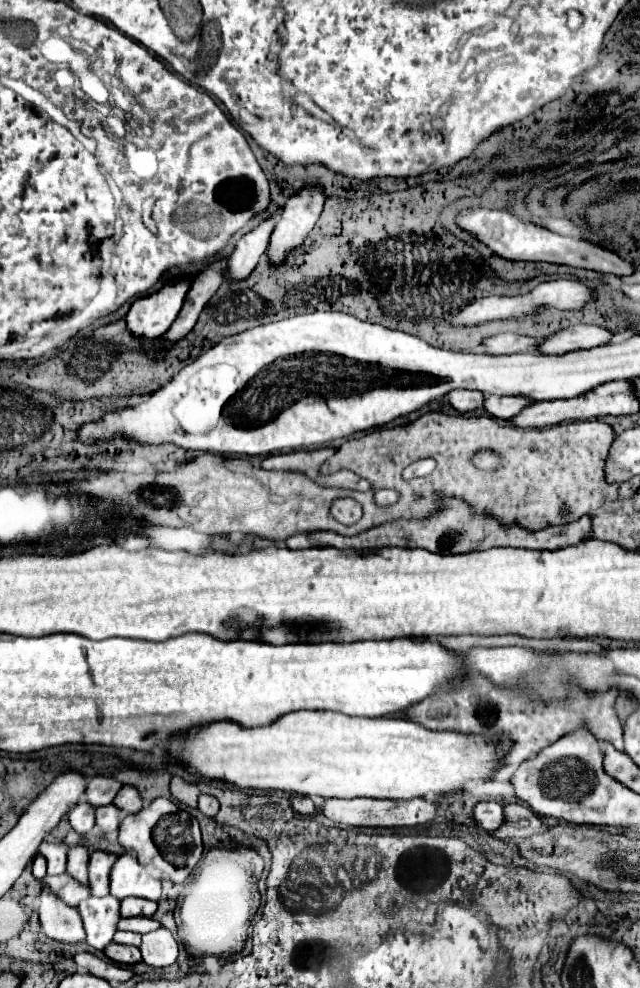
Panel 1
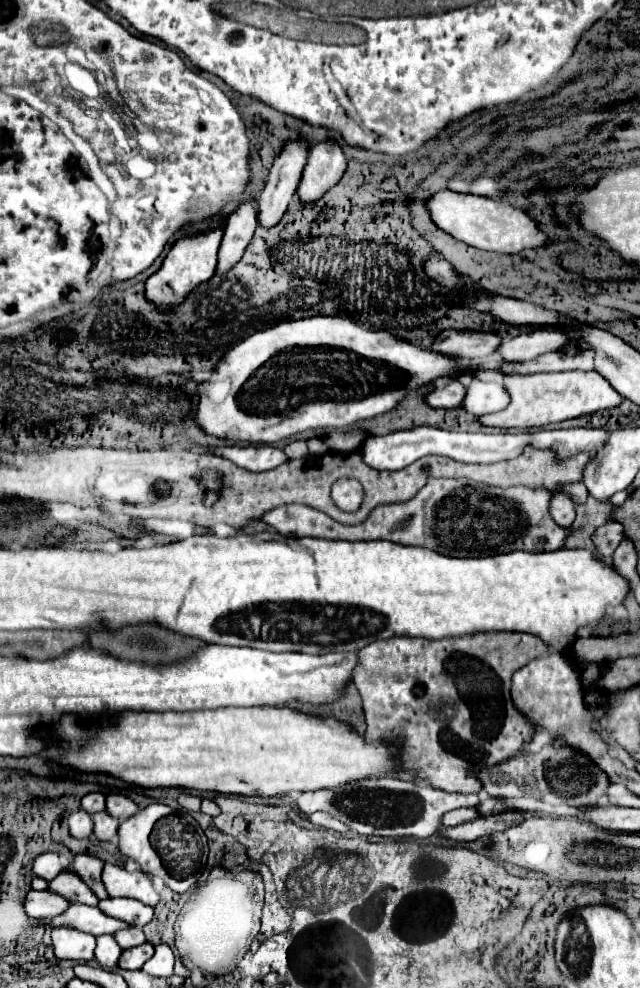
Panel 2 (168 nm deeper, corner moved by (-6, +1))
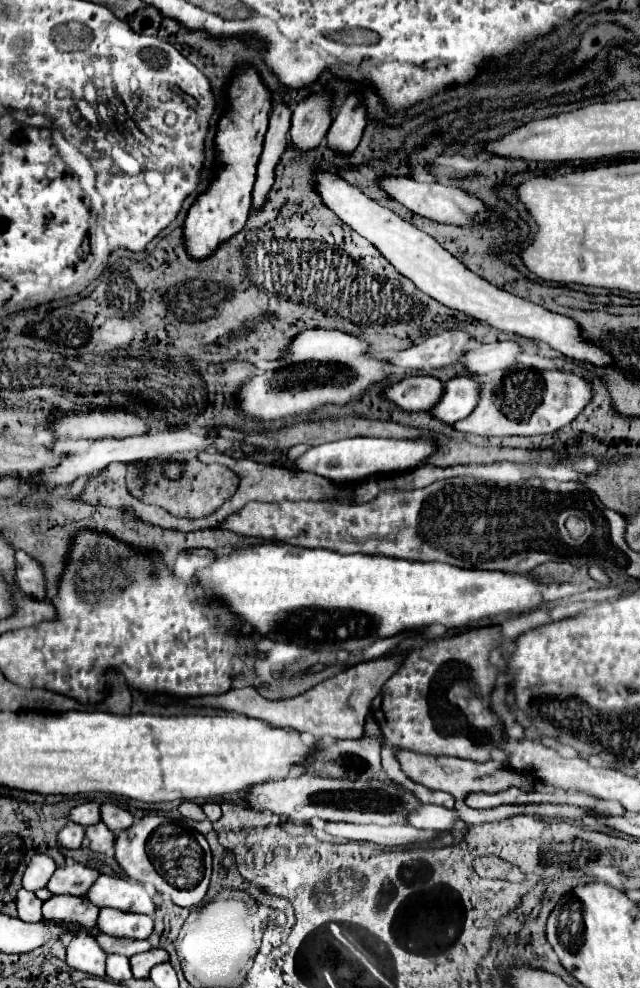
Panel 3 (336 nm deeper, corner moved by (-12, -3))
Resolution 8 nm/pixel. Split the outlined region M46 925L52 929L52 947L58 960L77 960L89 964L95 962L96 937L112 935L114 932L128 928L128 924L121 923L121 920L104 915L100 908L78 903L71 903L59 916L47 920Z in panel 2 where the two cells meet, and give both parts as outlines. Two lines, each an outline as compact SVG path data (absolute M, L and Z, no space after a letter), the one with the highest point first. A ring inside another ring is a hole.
M71 903L59 916L47 920L46 925L50 928L70 927L94 937L112 935L128 928L128 924L121 923L121 920L104 915L100 908L78 903Z
M70 927L51 928L54 954L60 961L95 962L96 937Z

